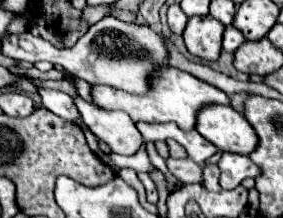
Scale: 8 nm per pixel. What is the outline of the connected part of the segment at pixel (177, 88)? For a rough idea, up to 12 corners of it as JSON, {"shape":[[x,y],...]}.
{"shape":[[175,68],[135,96],[93,86],[105,110],[133,122],[175,122],[193,130],[197,108],[231,98]]}

